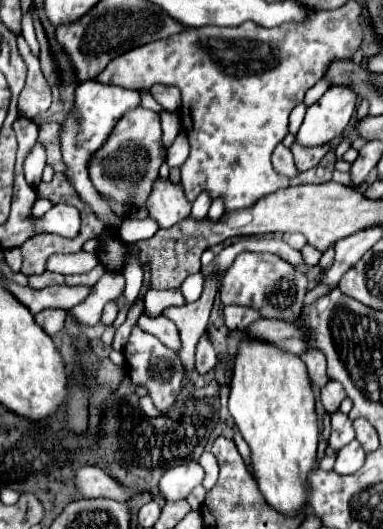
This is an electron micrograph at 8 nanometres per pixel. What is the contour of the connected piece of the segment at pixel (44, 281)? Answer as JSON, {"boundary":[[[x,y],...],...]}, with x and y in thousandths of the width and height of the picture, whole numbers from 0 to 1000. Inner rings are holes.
{"boundary":[[[112,514],[112,518],[86,518],[76,522],[76,541],[81,544],[123,544],[138,537],[164,537],[164,522],[144,514]]]}

